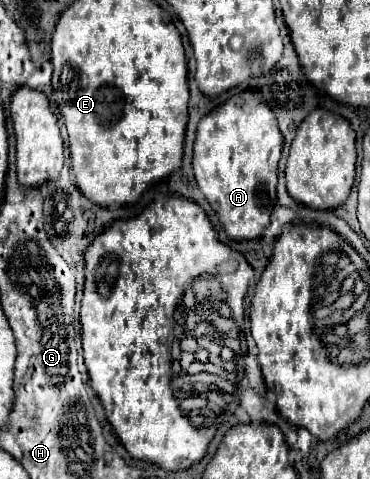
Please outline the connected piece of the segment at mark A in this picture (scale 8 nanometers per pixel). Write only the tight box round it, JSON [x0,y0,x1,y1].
[192,91,282,239]

